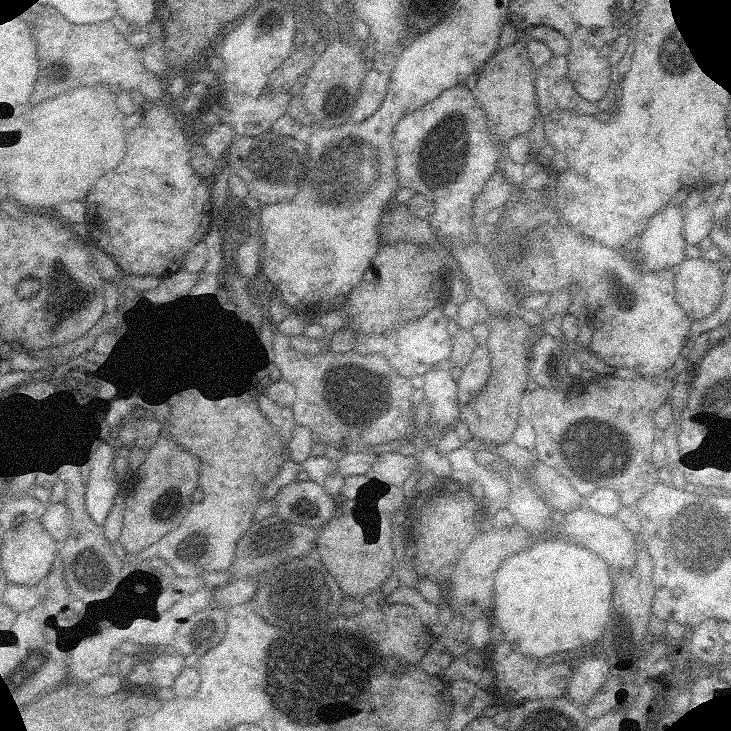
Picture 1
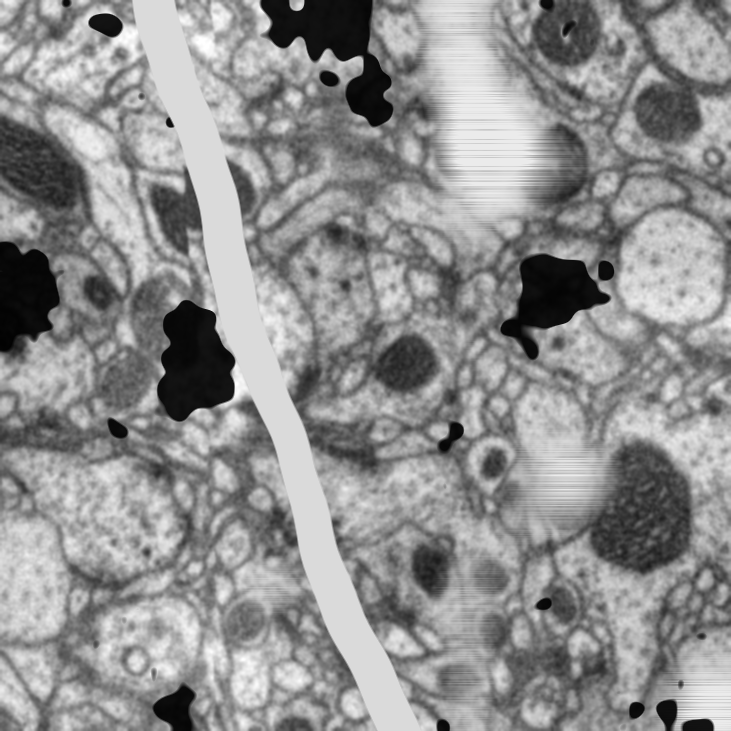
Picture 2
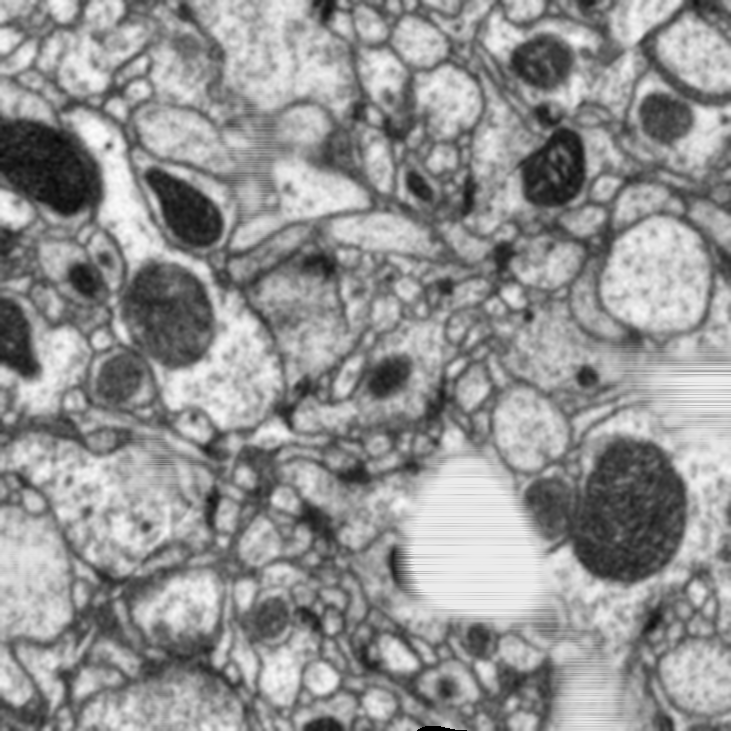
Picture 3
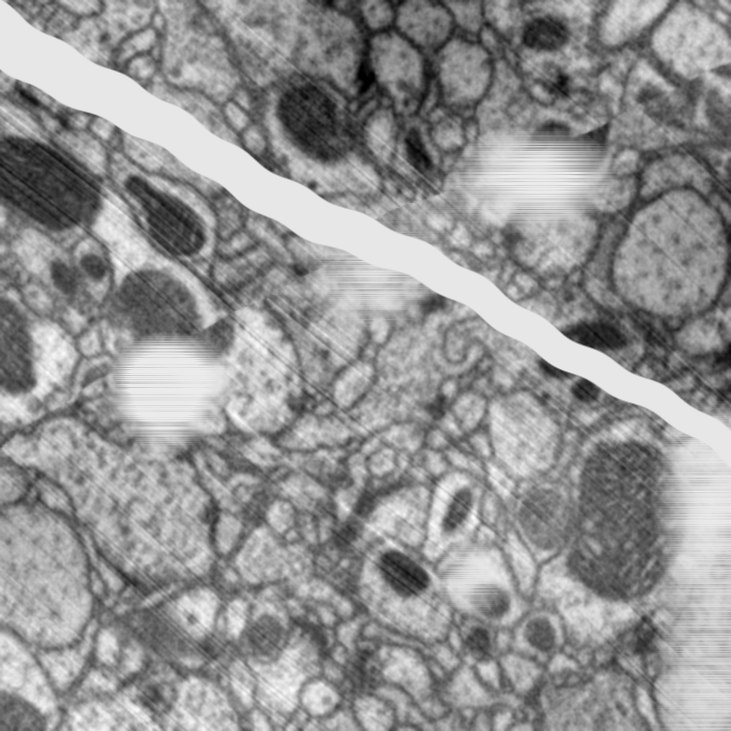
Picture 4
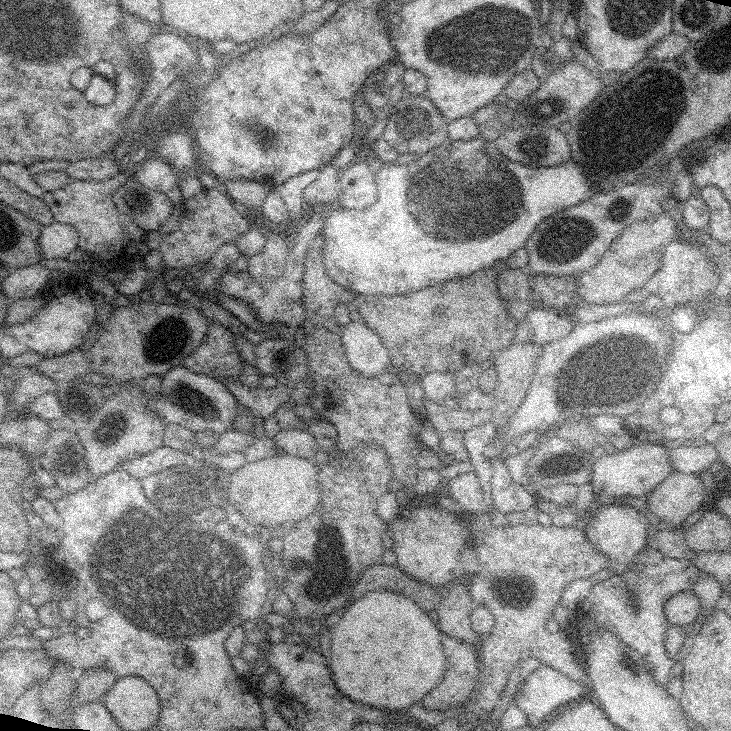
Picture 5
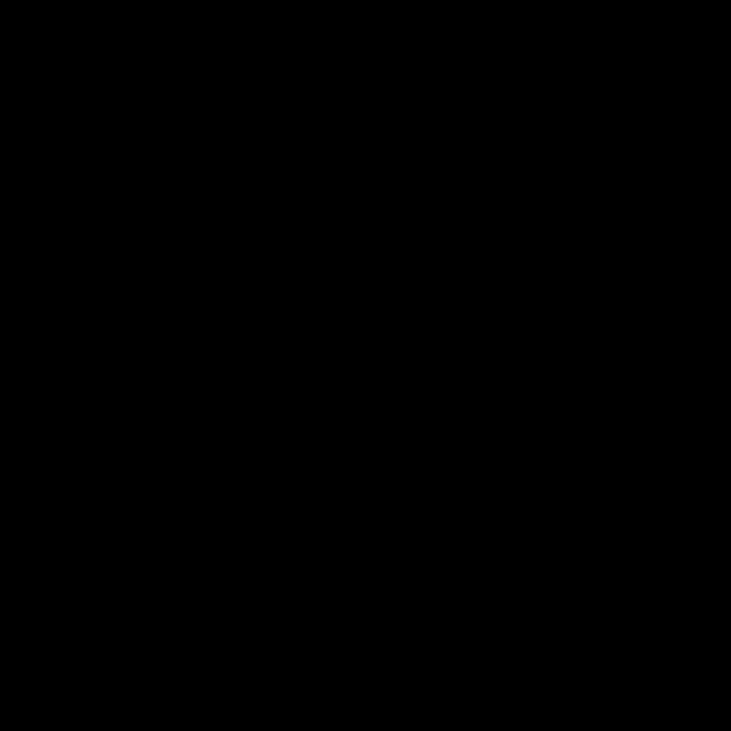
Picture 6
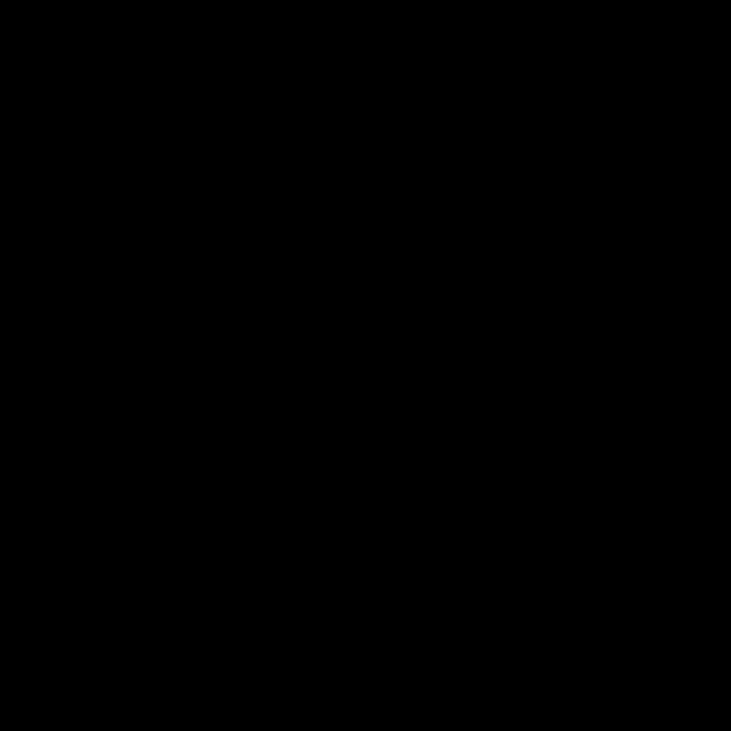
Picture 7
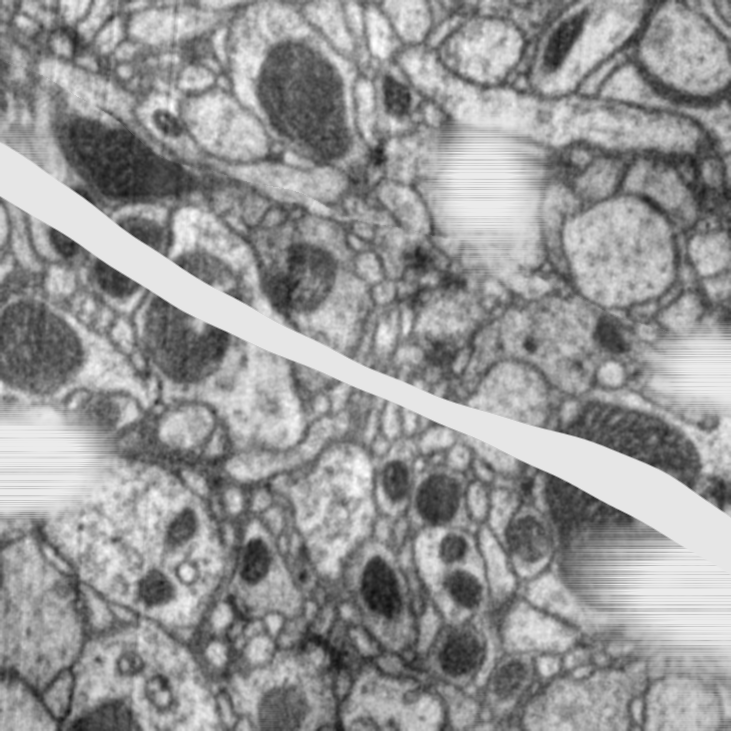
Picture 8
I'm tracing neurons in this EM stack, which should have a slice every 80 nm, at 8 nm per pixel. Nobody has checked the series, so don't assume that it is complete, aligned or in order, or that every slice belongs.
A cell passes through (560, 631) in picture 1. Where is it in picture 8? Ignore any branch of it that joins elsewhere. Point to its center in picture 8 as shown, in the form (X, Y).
(622, 254)

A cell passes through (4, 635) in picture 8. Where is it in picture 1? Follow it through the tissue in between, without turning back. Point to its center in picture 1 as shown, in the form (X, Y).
(53, 154)

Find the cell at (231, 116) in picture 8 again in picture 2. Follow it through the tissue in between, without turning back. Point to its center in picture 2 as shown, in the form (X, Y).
(158, 142)

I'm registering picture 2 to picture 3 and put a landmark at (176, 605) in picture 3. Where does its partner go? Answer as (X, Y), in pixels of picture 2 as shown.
(150, 636)

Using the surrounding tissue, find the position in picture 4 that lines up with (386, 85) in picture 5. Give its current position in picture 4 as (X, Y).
(98, 409)

